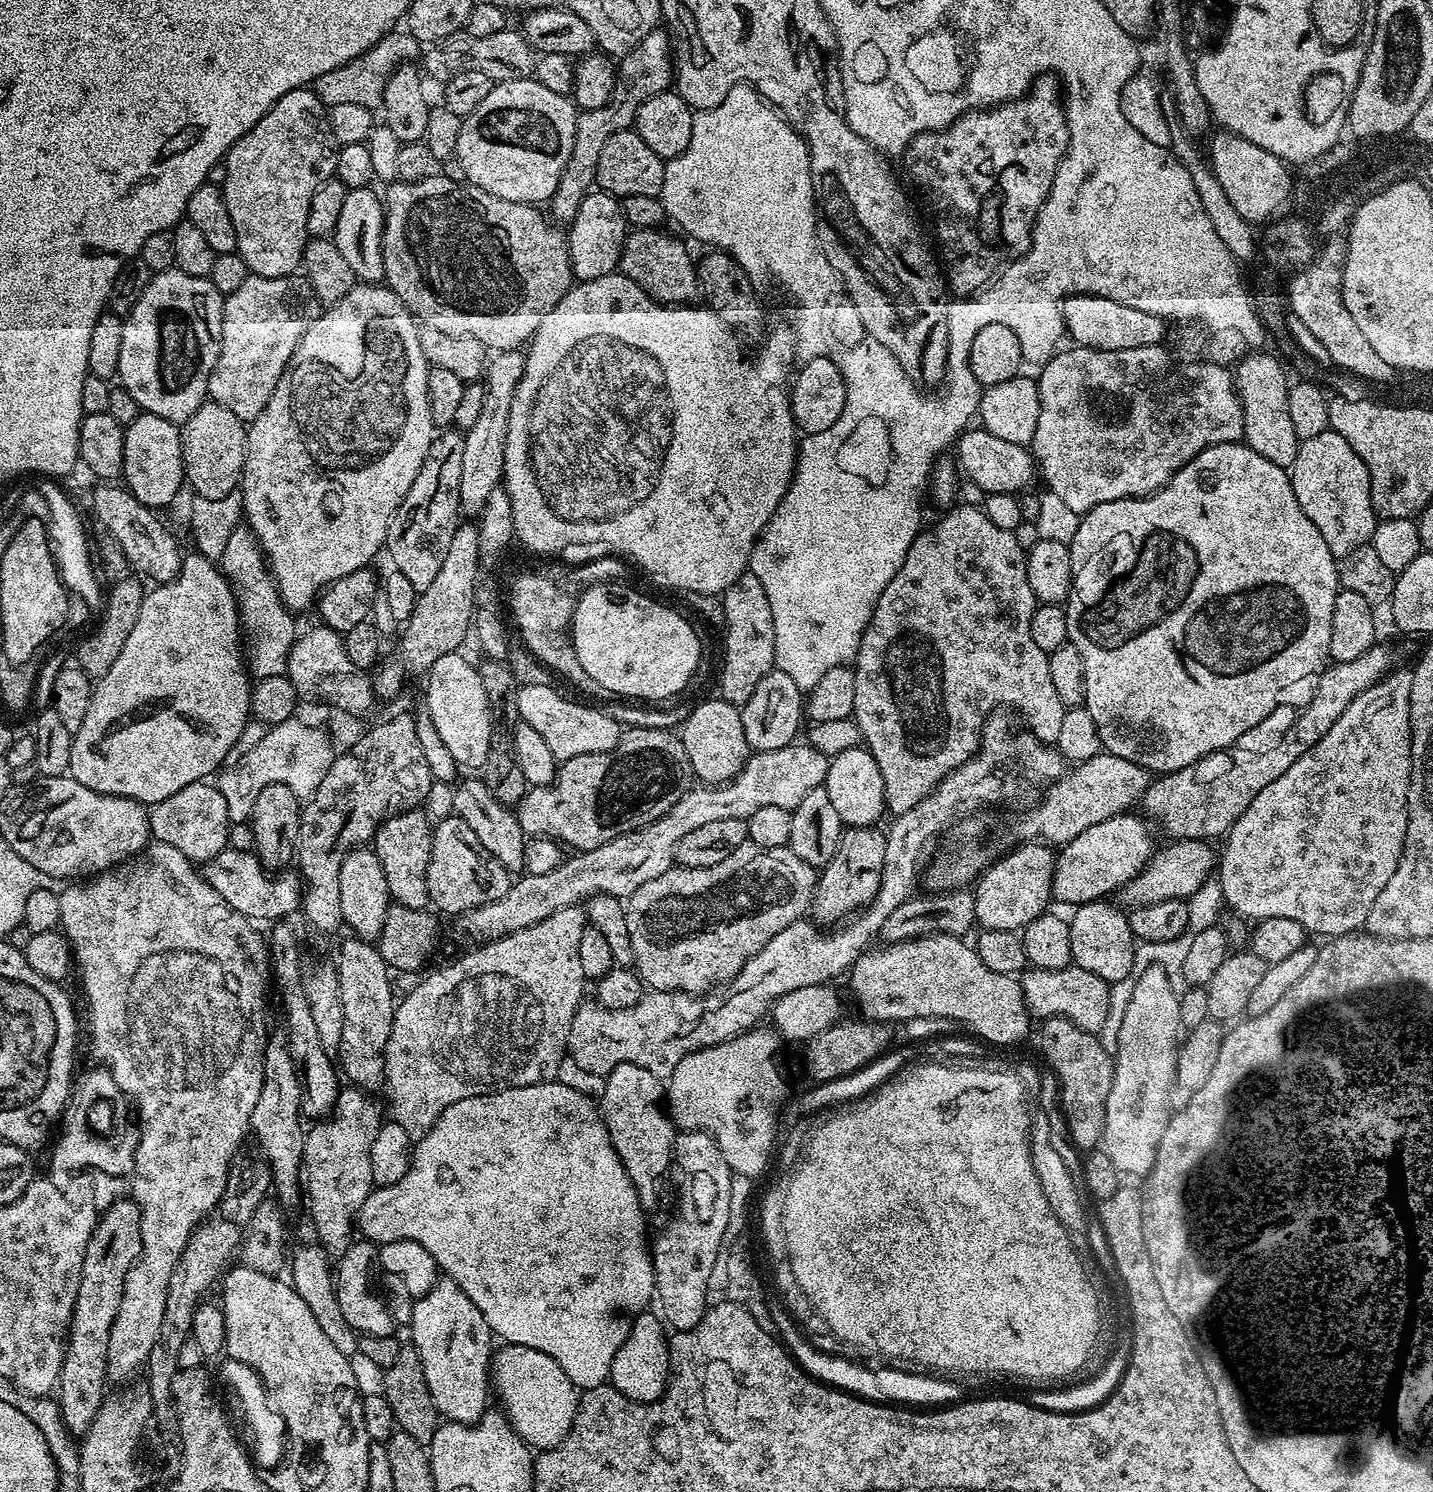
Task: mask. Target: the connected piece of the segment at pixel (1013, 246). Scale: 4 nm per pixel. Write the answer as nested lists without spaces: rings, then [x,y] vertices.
[[[1041,74],[1017,100],[966,112],[948,127],[938,132],[923,132],[908,143],[902,163],[908,167],[913,182],[920,187],[936,219],[934,240],[942,257],[942,271],[949,289],[957,297],[971,297],[1001,269],[1028,253],[1036,215],[1048,200],[1050,188],[1054,186],[1054,174],[1058,174],[1058,166],[1067,149],[1068,119],[1064,117],[1062,84],[1052,74]]]

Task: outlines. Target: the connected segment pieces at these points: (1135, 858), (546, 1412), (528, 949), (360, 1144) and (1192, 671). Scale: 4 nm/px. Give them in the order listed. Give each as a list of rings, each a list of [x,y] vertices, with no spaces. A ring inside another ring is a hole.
[[[1132,815],[1106,818],[1106,822],[1082,830],[1078,838],[1056,852],[1052,894],[1057,901],[1079,906],[1111,897],[1111,892],[1112,895],[1119,893],[1126,882],[1133,880],[1147,866],[1154,851],[1149,825],[1139,815]]]
[[[504,1344],[495,1349],[490,1365],[490,1384],[494,1389],[495,1399],[496,1396],[500,1399],[499,1407],[511,1422],[512,1429],[521,1436],[529,1448],[533,1450],[553,1448],[565,1440],[576,1417],[579,1393],[575,1384],[570,1382],[570,1378],[566,1377],[566,1372],[554,1358],[530,1346]]]
[[[573,906],[571,908],[563,908],[558,910],[550,918],[546,918],[542,922],[538,922],[534,926],[529,928],[523,928],[518,930],[514,934],[509,936],[501,936],[498,940],[489,940],[487,942],[481,943],[476,946],[473,952],[468,952],[465,956],[460,956],[457,958],[453,964],[448,964],[445,968],[440,968],[437,972],[432,972],[428,977],[425,978],[421,984],[416,984],[408,993],[404,996],[404,1001],[397,1003],[395,1005],[394,1011],[392,1013],[392,1029],[390,1030],[390,1042],[386,1046],[384,1051],[384,1084],[386,1089],[388,1088],[388,1104],[392,1107],[392,1116],[390,1112],[391,1123],[402,1126],[402,1130],[406,1130],[408,1137],[412,1141],[421,1140],[427,1132],[434,1126],[434,1122],[438,1122],[438,1118],[442,1114],[442,1110],[446,1110],[446,1106],[454,1106],[454,1102],[462,1102],[462,1098],[474,1098],[475,1096],[488,1096],[492,1092],[501,1092],[507,1088],[517,1088],[518,1086],[534,1086],[538,1083],[546,1083],[548,1081],[555,1081],[556,1075],[558,1074],[558,1062],[562,1062],[562,1058],[569,1051],[570,1041],[572,1038],[572,1023],[574,1022],[574,1014],[577,1009],[580,1008],[582,1001],[585,999],[584,996],[584,984],[586,985],[586,978],[582,974],[582,961],[578,959],[578,942],[582,938],[582,930],[586,927],[586,912],[583,907]]]
[[[355,1086],[341,1087],[338,1098],[336,1099],[336,1107],[328,1113],[326,1118],[320,1118],[315,1121],[313,1128],[309,1127],[304,1133],[304,1158],[302,1161],[302,1176],[306,1181],[306,1192],[308,1188],[308,1212],[312,1215],[312,1228],[316,1231],[315,1239],[321,1248],[328,1253],[329,1257],[339,1258],[343,1256],[344,1251],[354,1242],[354,1225],[357,1223],[360,1211],[362,1210],[362,1202],[366,1202],[366,1198],[372,1193],[372,1167],[370,1166],[370,1146],[374,1142],[374,1138],[378,1135],[380,1125],[385,1123],[386,1116],[380,1113],[380,1104],[375,1100],[375,1095],[369,1094],[365,1089]]]
[[[1243,442],[1210,445],[1150,496],[1094,506],[1081,515],[1078,534],[1074,534],[1070,547],[1072,589],[1066,601],[1066,626],[1069,641],[1082,654],[1086,678],[1083,707],[1098,726],[1103,751],[1147,768],[1149,773],[1177,772],[1211,752],[1222,752],[1243,741],[1240,739],[1247,732],[1254,731],[1275,710],[1283,688],[1292,688],[1307,676],[1315,677],[1329,663],[1330,618],[1334,618],[1334,598],[1341,591],[1337,557],[1330,554],[1330,546],[1326,546],[1314,522],[1302,514],[1298,498],[1294,498],[1291,475]]]

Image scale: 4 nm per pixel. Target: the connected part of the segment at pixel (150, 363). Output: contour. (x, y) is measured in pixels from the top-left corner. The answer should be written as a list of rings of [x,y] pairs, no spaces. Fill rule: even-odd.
[[[175,266],[166,272],[155,273],[152,281],[142,290],[142,298],[134,302],[128,315],[123,317],[122,350],[118,353],[119,387],[130,390],[134,402],[145,412],[158,414],[172,424],[183,425],[208,400],[210,374],[220,357],[222,338],[222,318],[225,297],[206,276],[191,276],[179,272]]]

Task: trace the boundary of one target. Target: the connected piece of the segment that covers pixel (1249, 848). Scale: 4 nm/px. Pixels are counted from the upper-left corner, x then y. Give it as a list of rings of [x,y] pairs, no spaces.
[[[1393,670],[1387,676],[1383,676],[1374,686],[1370,686],[1366,690],[1362,690],[1362,694],[1358,694],[1358,698],[1354,698],[1354,702],[1350,702],[1350,706],[1346,706],[1346,710],[1342,710],[1342,718],[1338,718],[1338,722],[1334,722],[1334,726],[1330,726],[1330,730],[1322,737],[1322,742],[1318,742],[1314,746],[1310,746],[1310,750],[1306,750],[1306,754],[1302,754],[1302,758],[1298,758],[1298,762],[1294,762],[1294,766],[1290,766],[1290,770],[1286,770],[1286,774],[1282,774],[1282,778],[1270,782],[1270,786],[1266,786],[1266,790],[1262,790],[1262,794],[1258,794],[1258,798],[1254,798],[1254,802],[1250,802],[1250,806],[1246,806],[1246,810],[1242,814],[1242,818],[1238,818],[1238,822],[1234,822],[1234,826],[1226,833],[1226,841],[1224,852],[1218,856],[1218,881],[1224,895],[1225,905],[1230,909],[1233,908],[1240,916],[1249,916],[1252,922],[1265,920],[1266,918],[1291,918],[1293,922],[1302,922],[1302,926],[1308,929],[1309,933],[1316,932],[1320,938],[1331,938],[1333,936],[1347,936],[1355,933],[1357,930],[1363,929],[1368,922],[1370,914],[1370,906],[1374,906],[1374,898],[1378,898],[1378,894],[1382,894],[1382,889],[1386,887],[1386,882],[1390,882],[1390,877],[1394,874],[1394,870],[1398,870],[1398,862],[1402,858],[1402,850],[1404,849],[1404,839],[1406,838],[1406,826],[1408,825],[1408,787],[1410,786],[1410,778],[1412,777],[1412,723],[1410,722],[1410,690],[1412,689],[1411,671]]]

